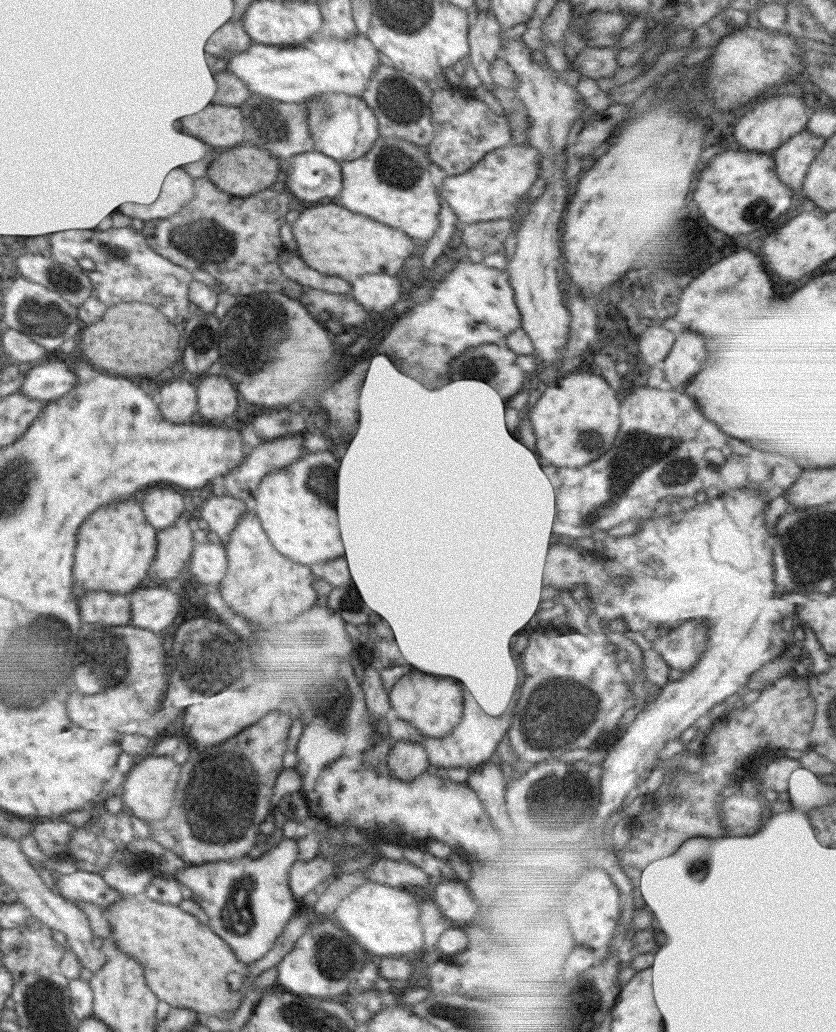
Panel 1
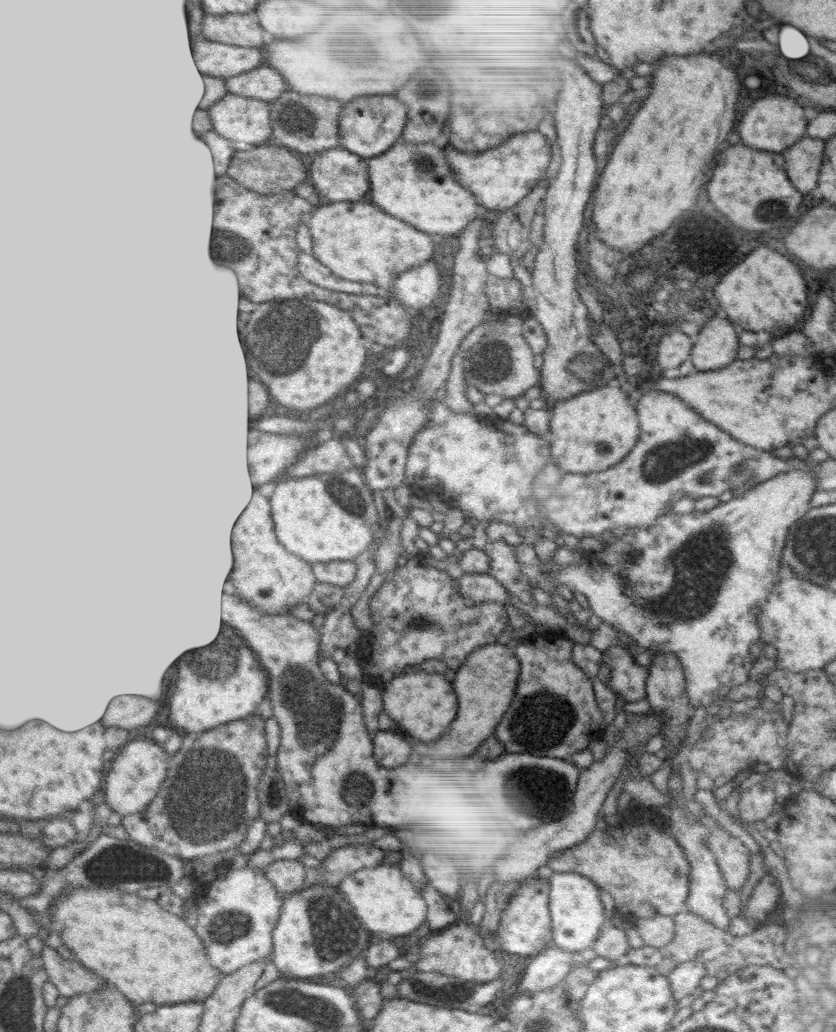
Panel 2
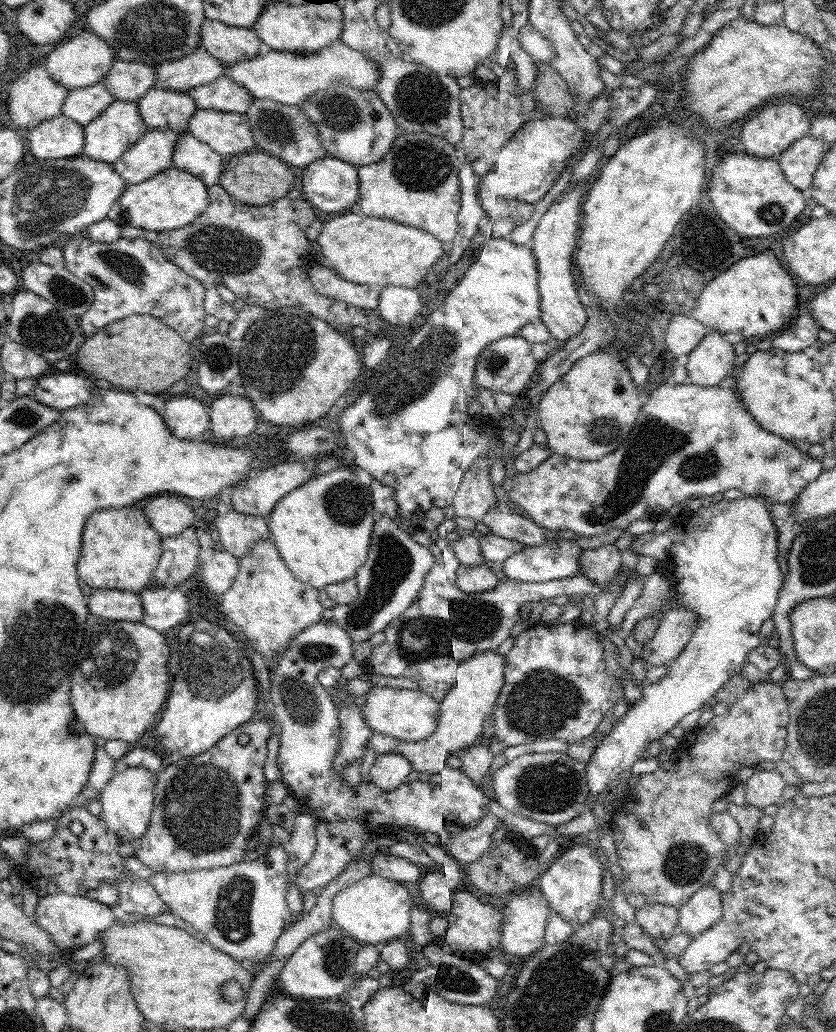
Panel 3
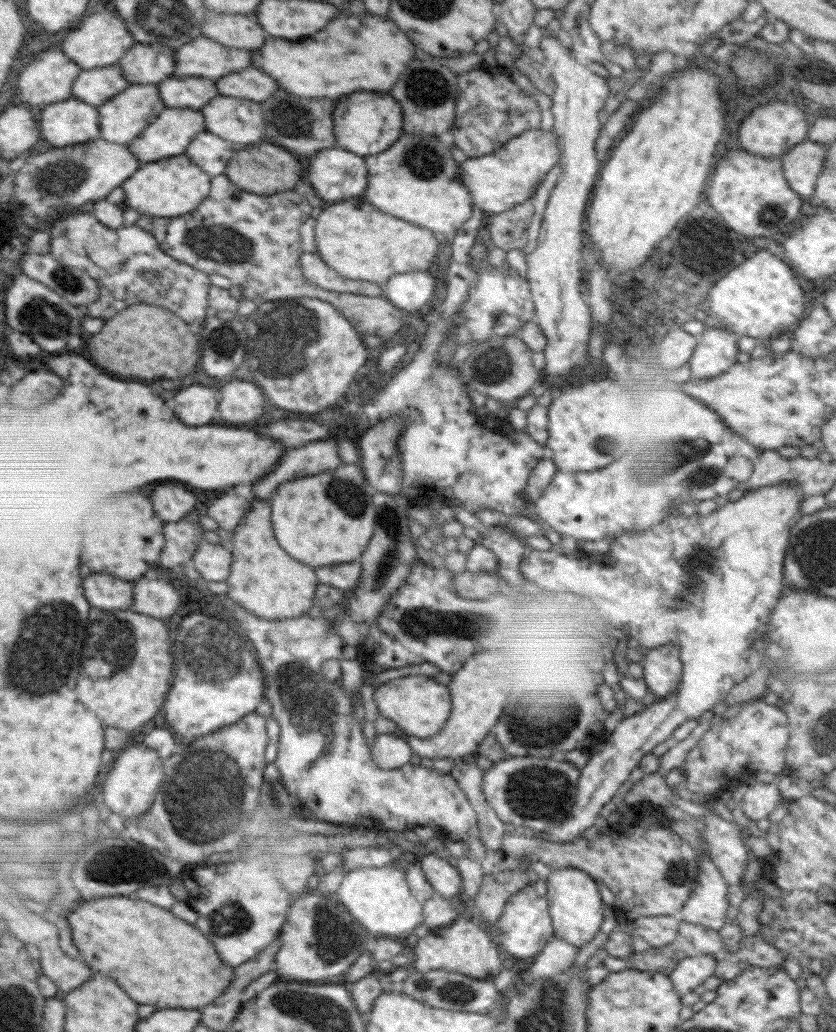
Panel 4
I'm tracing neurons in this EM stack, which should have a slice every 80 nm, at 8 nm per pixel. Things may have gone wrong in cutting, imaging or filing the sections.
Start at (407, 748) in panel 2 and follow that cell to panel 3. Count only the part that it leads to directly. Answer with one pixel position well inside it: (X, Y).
(390, 771)

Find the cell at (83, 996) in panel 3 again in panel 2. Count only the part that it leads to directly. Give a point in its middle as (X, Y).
(99, 1027)

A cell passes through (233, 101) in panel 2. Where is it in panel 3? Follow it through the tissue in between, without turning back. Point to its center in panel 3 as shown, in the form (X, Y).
(227, 133)

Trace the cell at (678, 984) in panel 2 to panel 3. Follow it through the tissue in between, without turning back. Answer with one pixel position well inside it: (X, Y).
(795, 893)

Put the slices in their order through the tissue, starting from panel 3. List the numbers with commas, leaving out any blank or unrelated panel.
3, 1, 4, 2

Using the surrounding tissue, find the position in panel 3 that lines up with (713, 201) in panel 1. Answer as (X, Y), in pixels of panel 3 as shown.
(728, 197)

